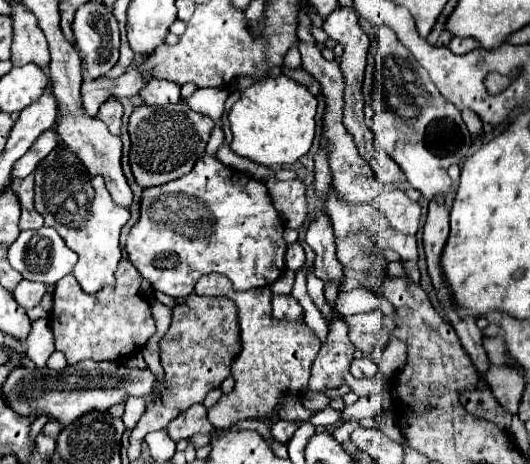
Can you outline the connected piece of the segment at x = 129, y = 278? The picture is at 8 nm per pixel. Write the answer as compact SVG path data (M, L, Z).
M124 258L116 270L116 286L102 288L96 294L86 294L74 276L64 276L56 284L52 316L50 326L56 338L56 350L64 352L68 364L78 364L82 360L118 362L120 356L124 358L140 352L156 332L150 304L140 294L140 274L132 262Z

